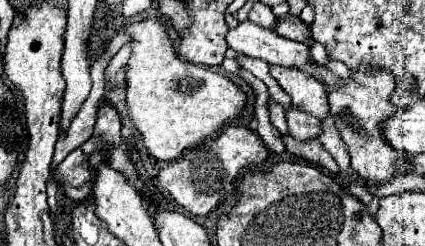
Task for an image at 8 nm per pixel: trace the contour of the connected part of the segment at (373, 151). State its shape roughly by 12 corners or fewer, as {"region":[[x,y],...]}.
{"region":[[353,70],[329,88],[351,168],[371,184],[397,176],[401,150],[381,138],[393,76]]}

